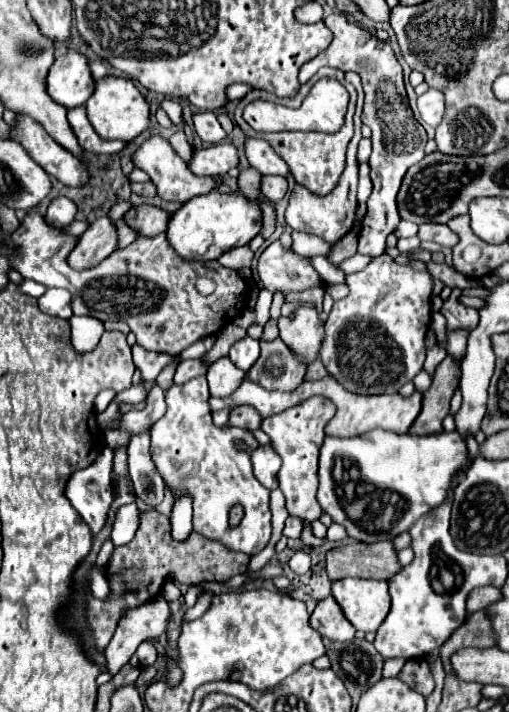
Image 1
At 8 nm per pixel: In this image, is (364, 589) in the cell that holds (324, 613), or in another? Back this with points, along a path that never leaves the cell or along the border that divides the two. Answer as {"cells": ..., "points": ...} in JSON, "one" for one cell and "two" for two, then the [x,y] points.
{"cells":"two","points":[[331,595],[335,597],[339,606],[343,609],[347,620],[353,624],[356,631]]}

